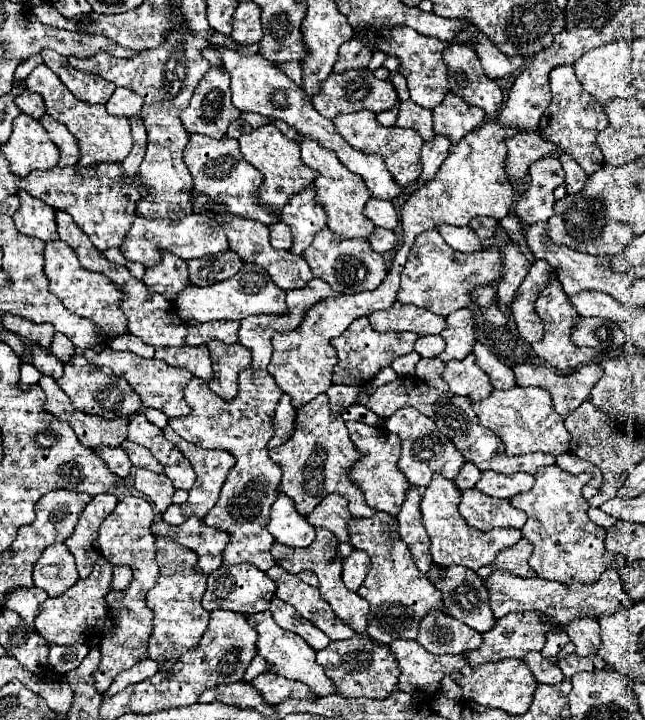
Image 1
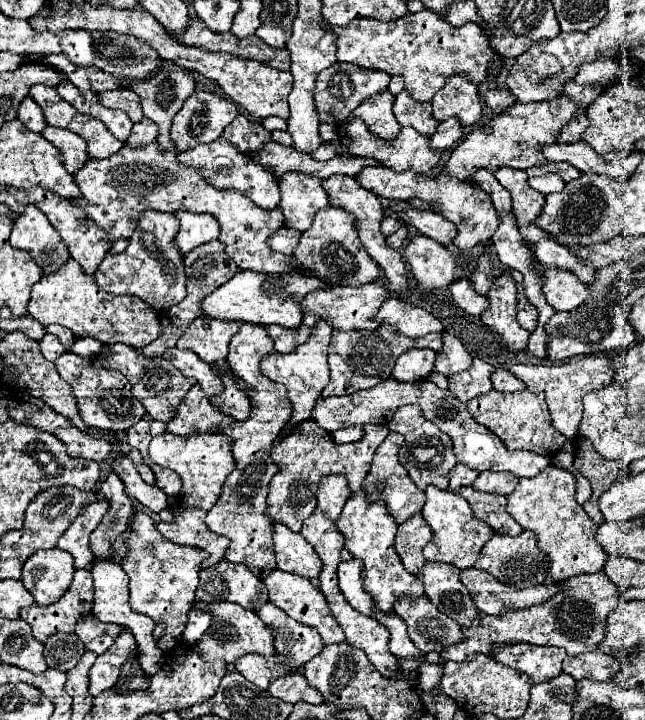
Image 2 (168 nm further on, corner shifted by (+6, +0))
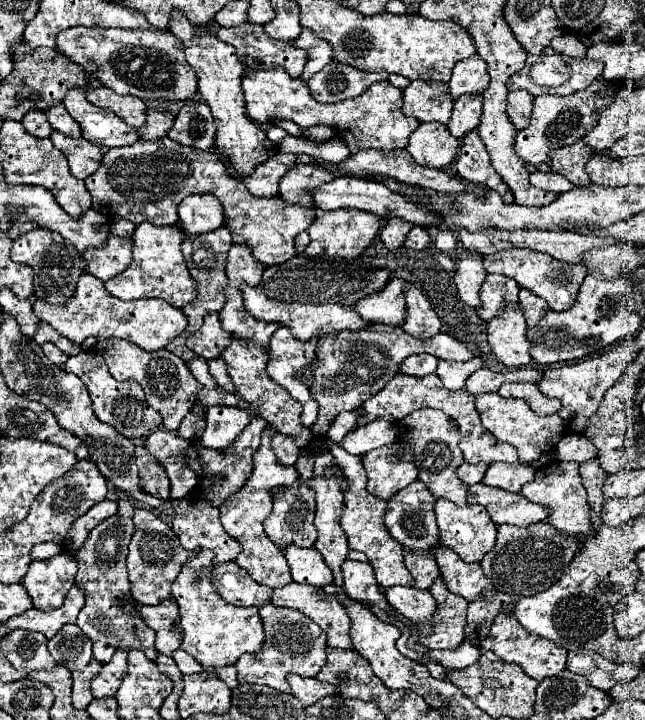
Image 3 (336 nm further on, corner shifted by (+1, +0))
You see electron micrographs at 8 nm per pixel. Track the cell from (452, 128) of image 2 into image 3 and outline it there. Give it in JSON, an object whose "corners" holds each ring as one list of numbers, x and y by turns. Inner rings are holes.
{"corners":[[460,96,454,100,452,118,448,122,448,130,456,138,464,138,470,130,478,128,482,116,482,96]]}

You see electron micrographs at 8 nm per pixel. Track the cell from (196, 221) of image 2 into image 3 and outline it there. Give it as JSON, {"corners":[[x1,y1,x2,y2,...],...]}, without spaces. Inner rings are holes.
{"corners":[[210,194,188,196,186,200,182,200,182,204,178,206,178,216,186,234,192,236,224,226,224,208,220,200]]}

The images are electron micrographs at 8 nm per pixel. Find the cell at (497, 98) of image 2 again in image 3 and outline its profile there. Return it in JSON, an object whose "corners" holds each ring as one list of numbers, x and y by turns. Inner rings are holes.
{"corners":[[516,90,508,94,508,118,518,130,528,128,532,102,534,102,534,96,528,90]]}

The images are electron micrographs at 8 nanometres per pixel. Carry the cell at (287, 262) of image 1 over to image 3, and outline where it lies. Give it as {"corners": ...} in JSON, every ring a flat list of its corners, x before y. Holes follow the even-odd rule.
{"corners":[[160,138,154,142,138,140,132,146,110,148,102,158,100,168,86,178,86,188,92,196,92,208,102,212,106,218,122,216,134,224,152,222,156,226,174,224,176,206,186,196,214,194,230,218,228,230,232,232,232,242,252,248,254,258,264,266,276,266,294,258,296,234,300,230,308,230,314,222,312,206,286,204,280,196,252,196,240,180,230,176,216,152,194,150,170,138]]}

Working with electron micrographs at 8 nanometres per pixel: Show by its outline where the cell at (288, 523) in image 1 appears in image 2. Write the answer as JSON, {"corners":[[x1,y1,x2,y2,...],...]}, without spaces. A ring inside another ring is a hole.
{"corners":[[275,522,273,542,277,568,305,578,315,578,319,574,323,566,321,558,315,554,313,546,301,536,301,532,293,532,285,528,285,524]]}

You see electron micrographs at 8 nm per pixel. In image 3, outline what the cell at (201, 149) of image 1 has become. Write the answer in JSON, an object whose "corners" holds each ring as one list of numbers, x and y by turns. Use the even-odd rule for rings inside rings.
{"corners":[[276,152,272,158,268,158,264,164,260,164,250,176,240,180,250,194,254,196,276,196,278,194,278,182,280,178,296,166,296,156,286,152]]}

